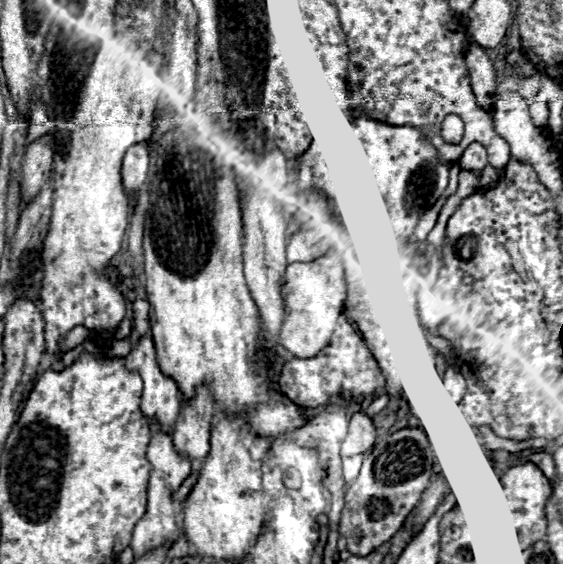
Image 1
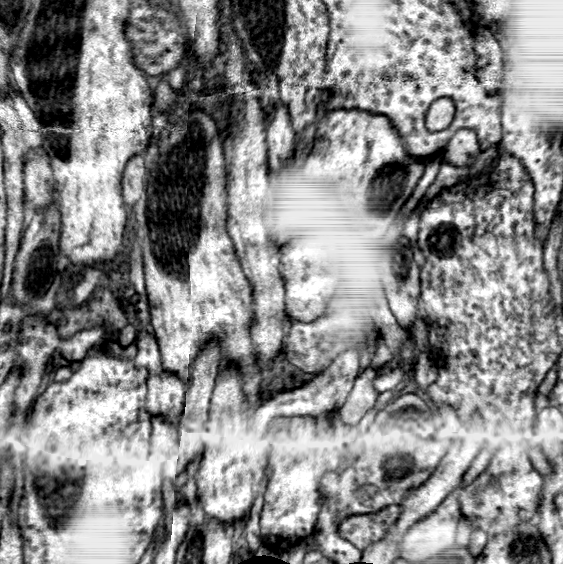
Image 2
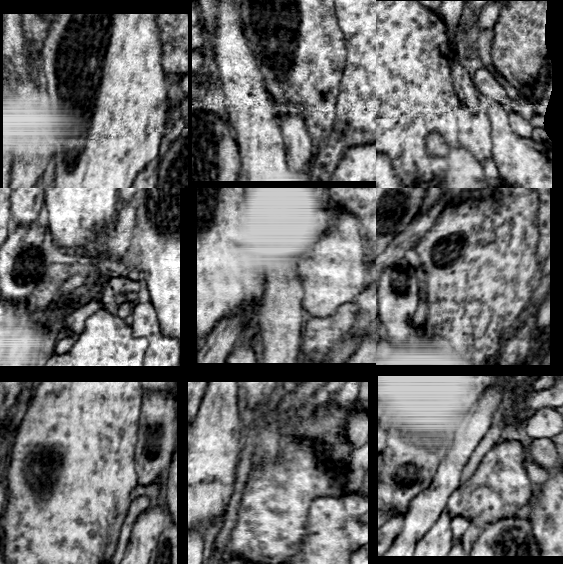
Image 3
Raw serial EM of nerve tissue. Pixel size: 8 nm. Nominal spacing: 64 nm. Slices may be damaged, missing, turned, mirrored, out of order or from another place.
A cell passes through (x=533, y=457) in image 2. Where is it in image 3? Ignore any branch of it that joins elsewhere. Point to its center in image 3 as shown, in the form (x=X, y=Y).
(x=539, y=475)

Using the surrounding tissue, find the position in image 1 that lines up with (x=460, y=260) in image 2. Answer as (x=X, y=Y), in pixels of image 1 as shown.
(x=481, y=263)

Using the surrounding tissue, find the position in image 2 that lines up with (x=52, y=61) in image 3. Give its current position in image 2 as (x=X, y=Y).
(x=17, y=60)

